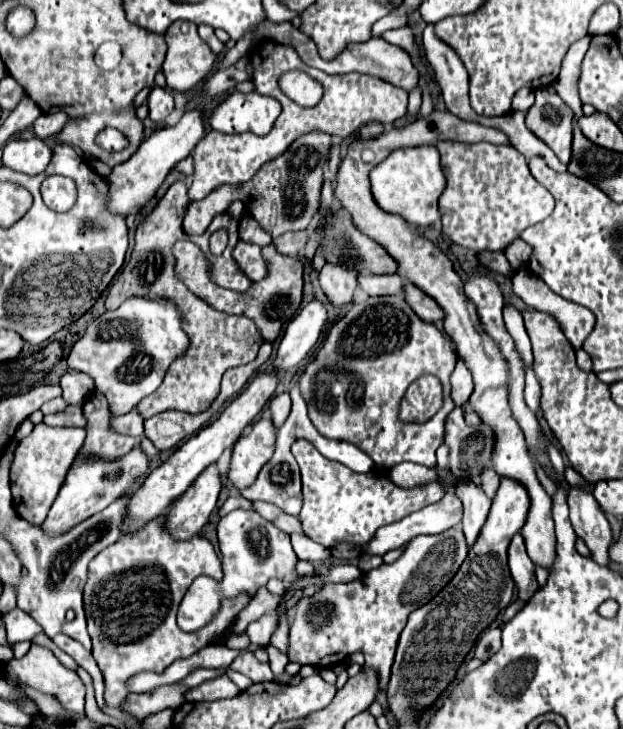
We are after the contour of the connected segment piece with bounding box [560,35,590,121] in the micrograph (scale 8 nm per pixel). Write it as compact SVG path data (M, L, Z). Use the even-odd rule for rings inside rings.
M590 35L576 41L568 49L560 71L560 97L572 107L572 111L576 111L576 121L578 117L582 117L582 101L578 97L578 79L580 79L580 65L588 51L588 45L590 45Z

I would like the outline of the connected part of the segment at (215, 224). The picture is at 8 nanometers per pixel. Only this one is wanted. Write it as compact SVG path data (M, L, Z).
M178 179L166 191L166 195L158 201L154 211L148 217L144 217L144 221L138 225L132 257L130 257L128 265L124 269L120 269L120 273L116 275L116 279L108 291L108 297L106 297L106 309L116 309L116 307L120 307L120 303L124 303L124 299L128 299L132 295L140 295L140 297L152 297L152 299L168 297L184 311L184 331L188 331L188 337L190 337L188 355L184 355L184 359L178 359L176 363L172 363L162 385L138 405L144 419L148 419L156 413L168 411L168 409L178 409L178 411L186 411L186 413L200 413L200 411L208 409L212 399L216 399L216 395L220 391L220 379L222 379L224 371L228 367L236 367L236 365L254 361L260 345L264 343L262 335L258 333L258 329L250 317L228 315L228 313L216 311L206 301L196 297L176 277L174 263L170 263L170 253L172 253L174 243L180 239L194 241L202 247L202 251L208 257L212 257L210 249L208 249L208 239L214 231L224 227L230 231L230 241L228 241L228 247L224 249L224 253L218 255L218 273L212 273L212 277L220 287L238 287L240 293L248 291L252 285L252 281L242 273L240 265L234 263L234 257L232 257L232 251L240 239L238 221L230 213L220 213L214 217L214 221L210 223L208 231L202 237L190 237L182 231L182 219L186 215L188 205L190 205L188 185L184 183L184 179Z

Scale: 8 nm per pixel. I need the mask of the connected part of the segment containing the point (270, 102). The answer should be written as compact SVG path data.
M232 91L222 103L210 111L210 125L220 133L254 133L268 135L274 127L282 107L276 99L264 97L256 91Z

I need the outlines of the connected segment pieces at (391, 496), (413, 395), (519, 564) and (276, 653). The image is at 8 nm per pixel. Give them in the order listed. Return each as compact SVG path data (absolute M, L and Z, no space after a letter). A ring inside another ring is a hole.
M300 439L292 445L292 453L298 459L302 471L302 495L304 507L300 511L302 531L316 543L324 547L334 547L340 541L366 545L376 529L382 525L404 519L406 515L420 511L422 507L440 501L446 495L446 489L440 481L416 485L410 489L398 487L390 477L380 477L374 473L354 473L342 463L334 463L320 455L320 451L306 439Z
M422 375L416 379L402 403L400 403L400 419L404 423L426 423L430 417L438 413L442 407L442 383L434 375Z
M516 535L510 543L508 567L510 567L512 579L518 587L518 597L522 601L528 601L538 591L538 583L536 583L536 575L534 575L534 563L526 555L522 535Z
M272 645L265 647L269 653L270 667L274 676L279 676L285 672L285 667L289 663L287 655L276 649Z

